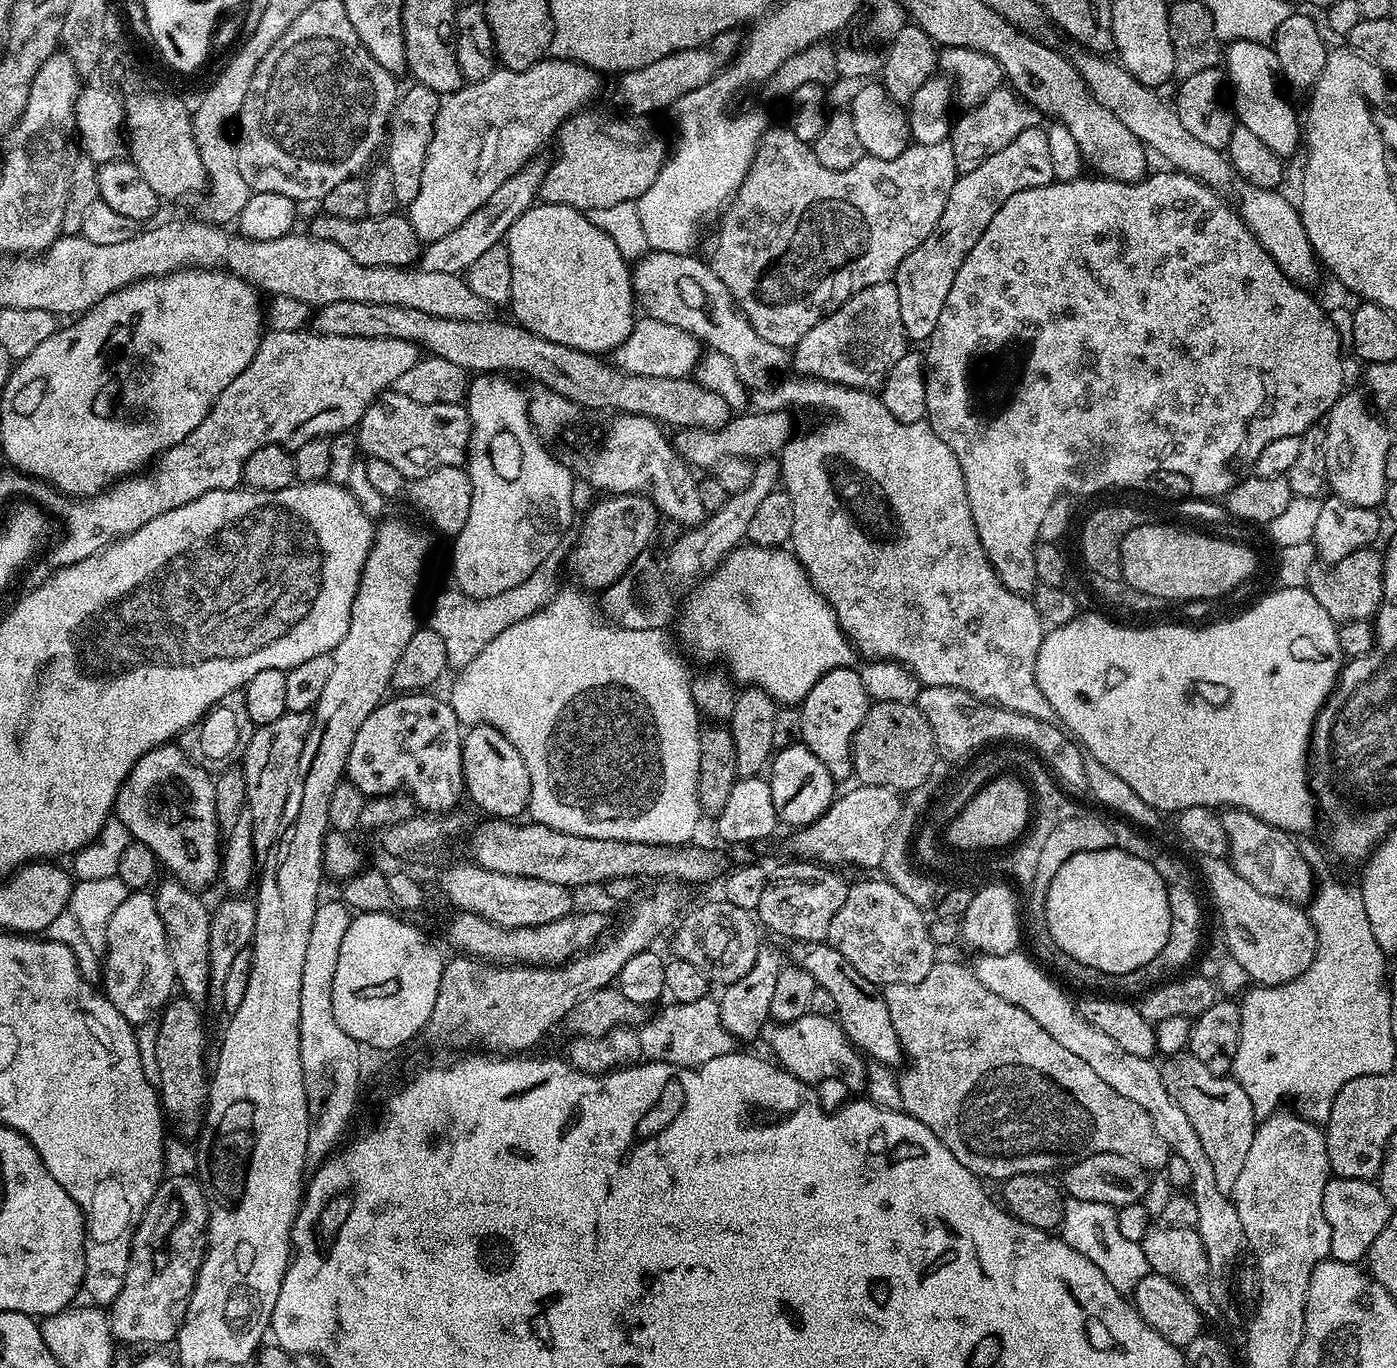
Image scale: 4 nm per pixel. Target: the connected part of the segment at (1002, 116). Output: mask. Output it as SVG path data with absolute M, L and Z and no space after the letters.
M1001 86L990 94L978 106L967 109L960 121L953 123L950 128L950 143L954 150L954 166L957 173L974 170L974 166L982 166L990 154L998 154L1022 134L1022 130L1037 127L1042 120L1041 113L1032 105L1026 103L1011 87Z

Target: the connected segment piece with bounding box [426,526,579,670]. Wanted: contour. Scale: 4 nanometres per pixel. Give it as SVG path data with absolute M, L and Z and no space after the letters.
M577 527L568 528L567 531L555 541L545 556L533 567L531 576L524 579L518 586L511 587L500 595L492 595L488 599L475 600L457 588L450 588L440 593L434 600L427 627L441 635L446 647L446 658L451 669L459 670L469 665L500 634L510 626L536 614L544 609L556 597L560 590L558 574L561 572L569 553L579 536Z

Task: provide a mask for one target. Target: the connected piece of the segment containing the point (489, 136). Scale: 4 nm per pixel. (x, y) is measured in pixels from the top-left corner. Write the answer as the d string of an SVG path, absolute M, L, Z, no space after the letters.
M545 58L526 70L510 70L500 66L486 78L465 83L464 87L451 92L440 101L440 109L432 127L432 141L428 147L426 166L422 170L422 187L418 198L407 205L408 221L414 226L422 242L437 240L450 230L462 226L478 206L506 182L514 173L520 171L544 143L551 141L575 112L581 111L600 92L601 73L573 60Z

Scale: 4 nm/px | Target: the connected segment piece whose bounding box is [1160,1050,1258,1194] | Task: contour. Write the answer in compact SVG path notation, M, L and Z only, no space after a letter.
M1187 1050L1167 1057L1160 1064L1160 1073L1162 1074L1162 1086L1166 1086L1166 1094L1170 1094L1174 1103L1182 1108L1186 1117L1190 1118L1190 1125L1194 1126L1194 1130L1198 1132L1202 1148L1206 1150L1211 1168L1214 1169L1219 1190L1231 1194L1234 1190L1234 1182L1238 1182L1238 1174L1242 1171L1242 1166L1246 1166L1246 1153L1250 1151L1250 1142L1254 1142L1258 1123L1258 1118L1254 1114L1254 1106L1246 1095L1246 1090L1242 1090L1240 1083L1231 1075L1219 1076L1206 1070L1206 1066L1202 1066L1202 1062L1198 1062L1198 1058L1194 1058Z

